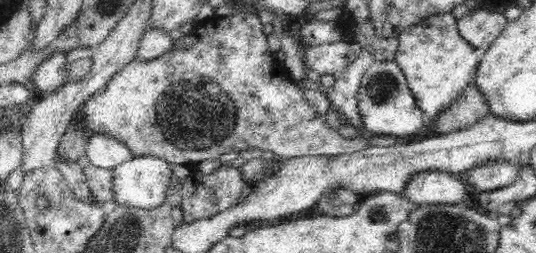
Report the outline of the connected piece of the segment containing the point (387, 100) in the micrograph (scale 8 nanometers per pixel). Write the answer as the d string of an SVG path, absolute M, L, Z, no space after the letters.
M395 61L375 62L364 71L358 93L358 108L364 125L364 133L369 135L413 135L428 122L423 110L417 107L404 73Z

